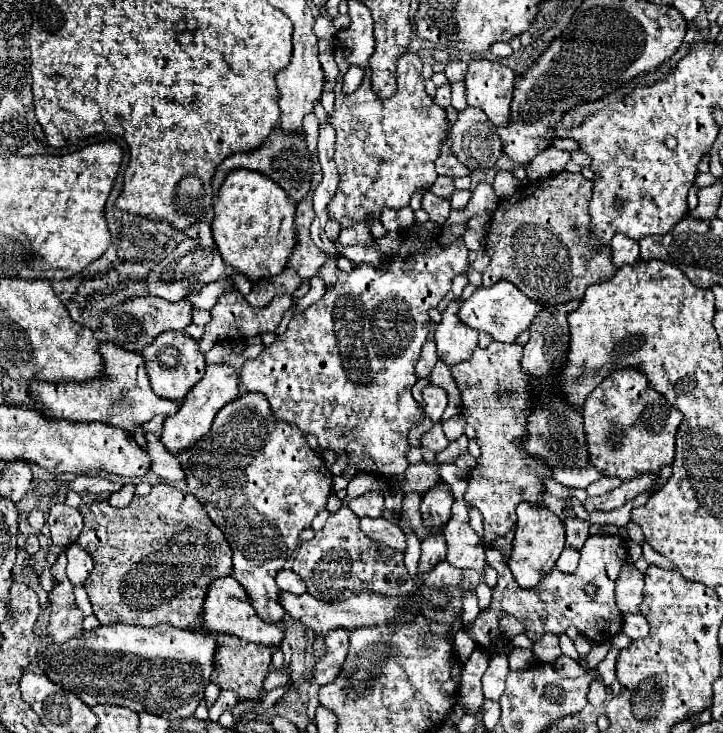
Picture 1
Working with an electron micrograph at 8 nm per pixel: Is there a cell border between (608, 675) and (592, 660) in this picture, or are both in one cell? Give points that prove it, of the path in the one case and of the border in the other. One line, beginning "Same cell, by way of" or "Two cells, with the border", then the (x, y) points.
Two cells, with the border (596, 668), (597, 665), (605, 658), (605, 655), (607, 655), (607, 653), (609, 652), (611, 645)

